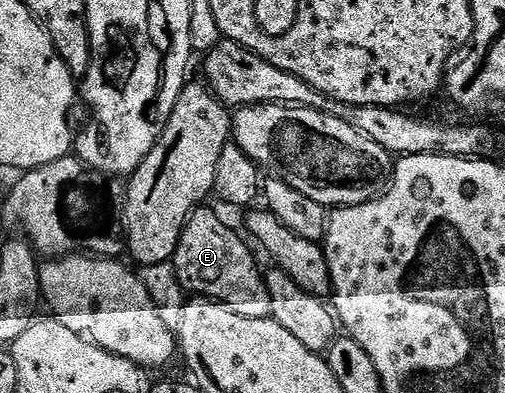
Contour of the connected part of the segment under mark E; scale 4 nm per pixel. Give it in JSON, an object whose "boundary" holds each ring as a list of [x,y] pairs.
{"boundary":[[[200,206],[192,212],[173,257],[184,293],[218,300],[245,318],[272,319],[273,298],[269,298],[264,273],[259,273],[259,264],[251,253],[252,245],[242,235],[239,237],[213,209],[206,207]]]}

